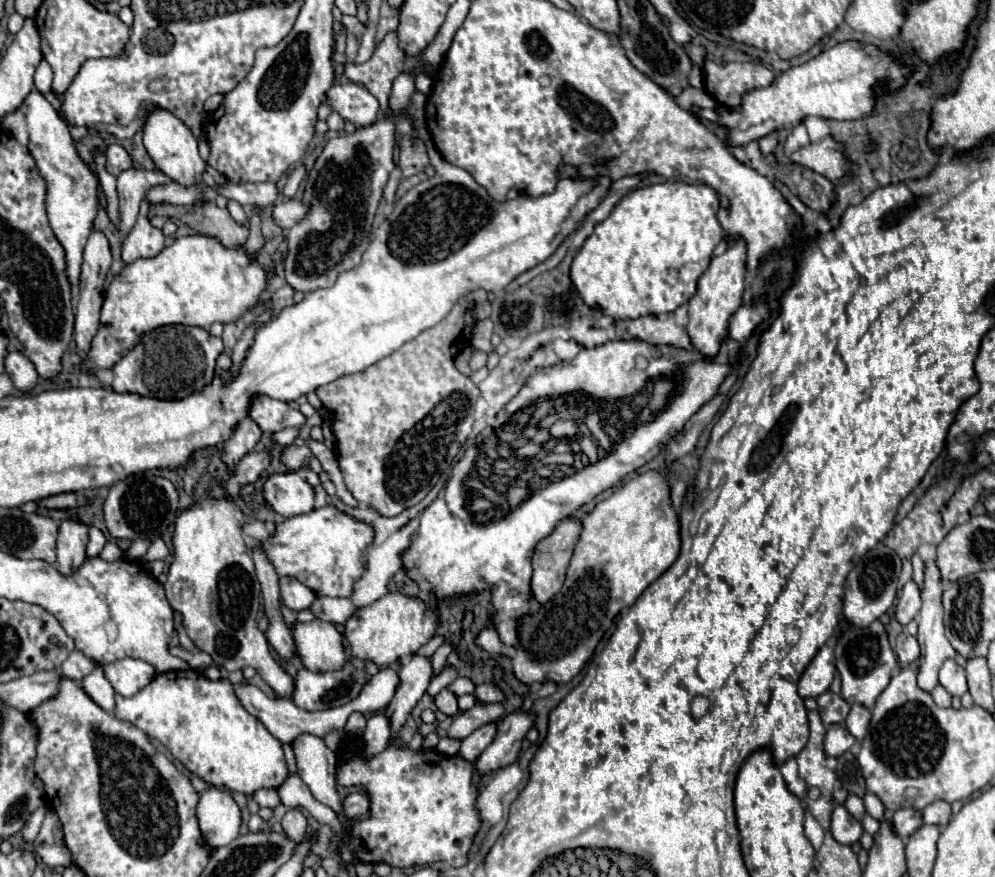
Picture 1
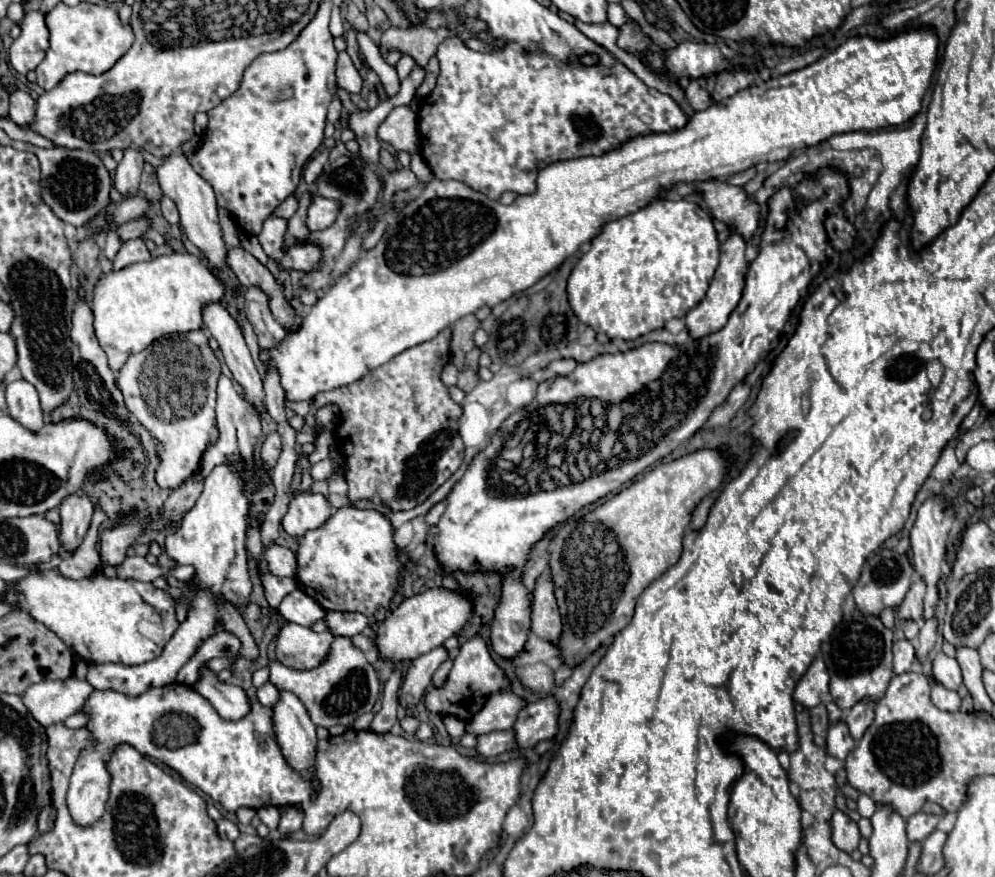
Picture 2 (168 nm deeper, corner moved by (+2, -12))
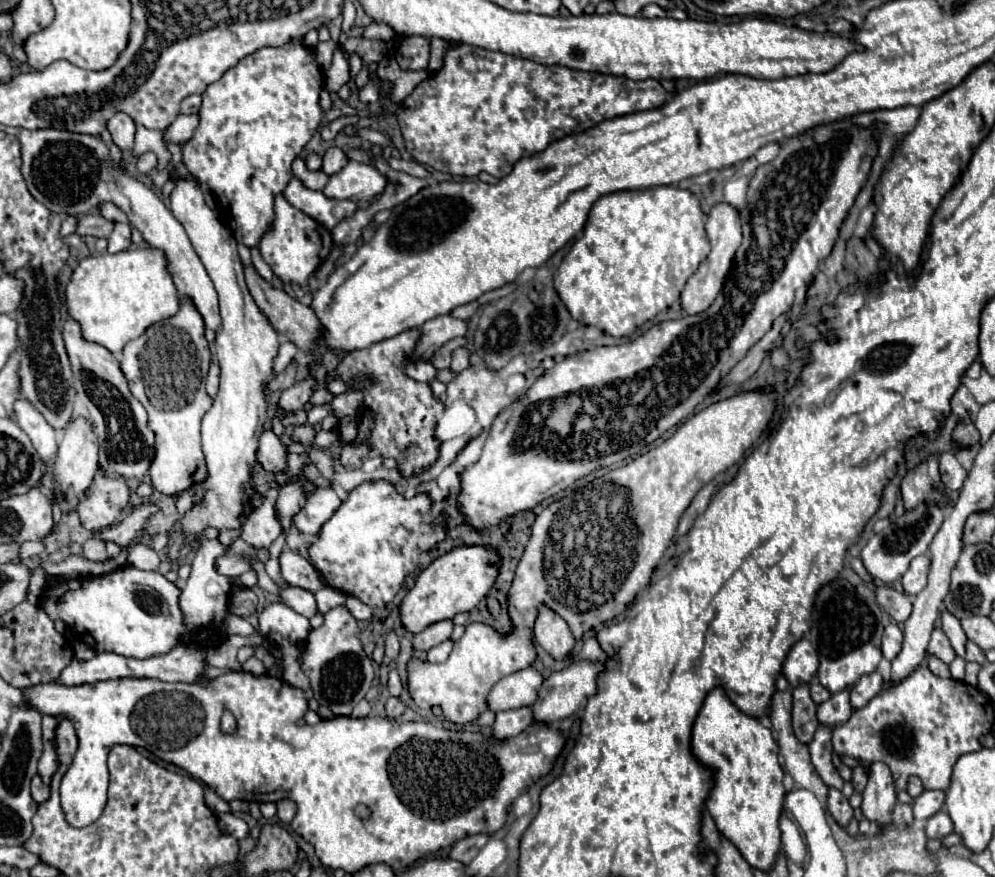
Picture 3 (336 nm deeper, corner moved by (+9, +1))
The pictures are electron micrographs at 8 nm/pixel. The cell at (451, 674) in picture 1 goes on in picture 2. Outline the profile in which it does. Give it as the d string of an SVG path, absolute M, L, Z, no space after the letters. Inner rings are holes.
M444 661L444 663L436 669L436 673L434 673L434 677L432 677L432 687L442 687L442 685L446 683L446 679L448 679L450 669L452 669L452 661Z

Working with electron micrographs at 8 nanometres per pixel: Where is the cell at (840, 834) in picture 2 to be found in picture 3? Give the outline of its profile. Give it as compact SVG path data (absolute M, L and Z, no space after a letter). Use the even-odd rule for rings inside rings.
M829 788L829 812L831 812L831 816L833 816L841 826L847 826L849 820L853 818L853 808L851 808L849 800L841 794L841 790Z

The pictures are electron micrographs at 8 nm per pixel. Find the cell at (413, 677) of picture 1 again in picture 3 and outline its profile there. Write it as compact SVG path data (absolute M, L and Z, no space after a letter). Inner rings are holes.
M439 620L431 626L427 626L423 632L415 634L415 640L413 640L413 648L417 650L429 650L437 644L441 644L443 640L447 640L453 632L453 620Z

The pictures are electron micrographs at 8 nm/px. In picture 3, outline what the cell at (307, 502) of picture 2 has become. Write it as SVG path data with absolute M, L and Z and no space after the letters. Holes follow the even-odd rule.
M317 488L305 502L303 510L295 516L295 526L307 534L317 536L321 526L335 514L335 510L341 506L339 496L333 492L333 488Z

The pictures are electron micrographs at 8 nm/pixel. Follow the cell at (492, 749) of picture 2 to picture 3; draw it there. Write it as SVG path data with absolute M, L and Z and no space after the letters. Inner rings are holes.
M531 706L515 708L515 710L505 710L497 712L495 724L493 724L493 736L495 738L513 738L521 734L527 726L531 726L533 720L533 710Z

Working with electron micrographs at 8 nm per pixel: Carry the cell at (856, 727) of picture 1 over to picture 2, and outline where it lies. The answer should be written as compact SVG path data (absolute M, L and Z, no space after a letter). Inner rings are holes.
M868 699L860 701L858 705L854 705L848 711L848 715L846 715L844 721L846 721L846 725L848 725L850 735L852 735L854 741L860 741L862 739L864 731L870 727L872 719L874 719L874 703L868 701Z

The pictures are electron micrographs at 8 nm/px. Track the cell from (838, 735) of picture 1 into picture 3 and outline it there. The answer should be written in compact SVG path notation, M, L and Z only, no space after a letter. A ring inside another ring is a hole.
M841 690L831 694L831 698L823 704L817 706L817 718L821 724L829 726L839 726L839 722L847 722L851 716L851 706L849 706L849 690Z

